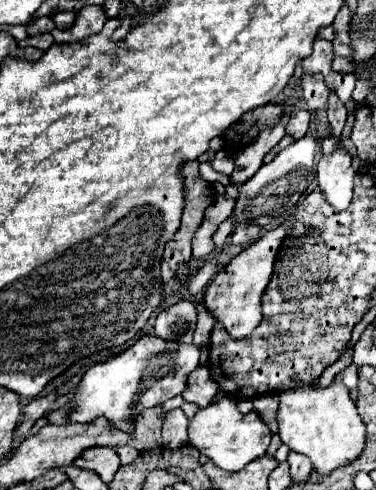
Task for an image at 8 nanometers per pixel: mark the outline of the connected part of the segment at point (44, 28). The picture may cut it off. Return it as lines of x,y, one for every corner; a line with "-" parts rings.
47,16
35,18
35,20
29,24
29,36
35,36
35,34
39,34
39,32
51,32
53,28
55,28
55,24
53,24
51,18
47,18

